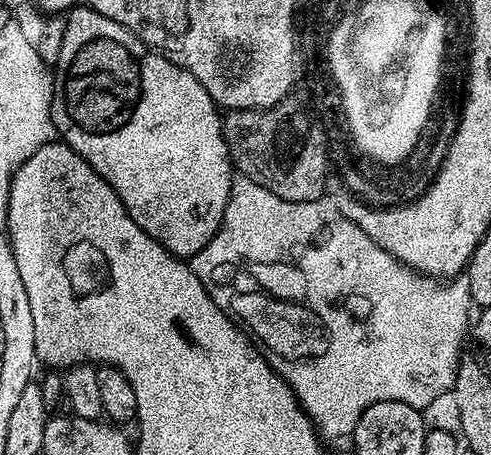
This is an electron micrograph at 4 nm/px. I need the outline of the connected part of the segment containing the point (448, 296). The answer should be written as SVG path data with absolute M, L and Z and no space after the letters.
M242 176L232 177L229 200L225 204L219 230L213 236L213 240L209 240L205 248L201 248L201 252L190 258L189 265L197 280L201 280L205 292L209 292L211 299L221 309L238 319L244 327L248 326L246 329L250 337L263 351L263 359L287 381L296 400L303 406L303 411L311 417L311 423L324 439L350 439L357 428L357 420L361 420L365 408L373 404L381 404L381 400L397 400L423 412L426 411L426 406L433 405L446 390L447 393L454 391L455 376L459 372L461 355L464 353L462 352L463 337L466 334L468 337L469 327L473 322L469 280L466 276L456 276L442 282L420 274L410 266L404 266L389 252L382 250L376 242L369 240L369 236L365 236L362 228L353 224L353 220L349 220L335 207L334 202L326 197L312 202L290 202L273 196L269 188L261 188L253 180Z

